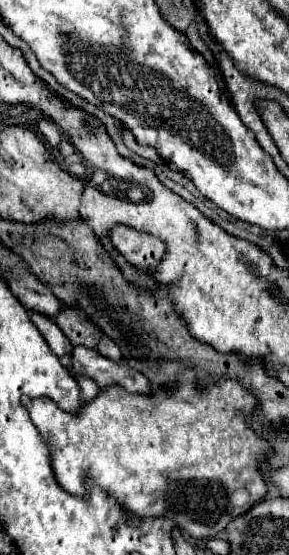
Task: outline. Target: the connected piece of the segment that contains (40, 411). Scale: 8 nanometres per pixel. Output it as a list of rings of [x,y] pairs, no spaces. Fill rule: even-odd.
[[[184,370],[180,384],[168,392],[158,390],[150,396],[128,394],[126,390],[112,386],[100,392],[100,396],[80,408],[80,414],[68,414],[60,410],[50,398],[22,398],[22,404],[30,412],[34,426],[50,442],[52,470],[58,484],[74,496],[84,496],[84,478],[90,476],[96,484],[116,498],[124,510],[136,516],[168,516],[180,530],[186,530],[194,538],[220,536],[228,522],[242,516],[266,494],[264,476],[258,472],[256,462],[266,460],[268,444],[262,442],[246,424],[246,414],[254,408],[254,396],[246,392],[238,382],[224,380],[206,390],[196,390],[196,372]]]

